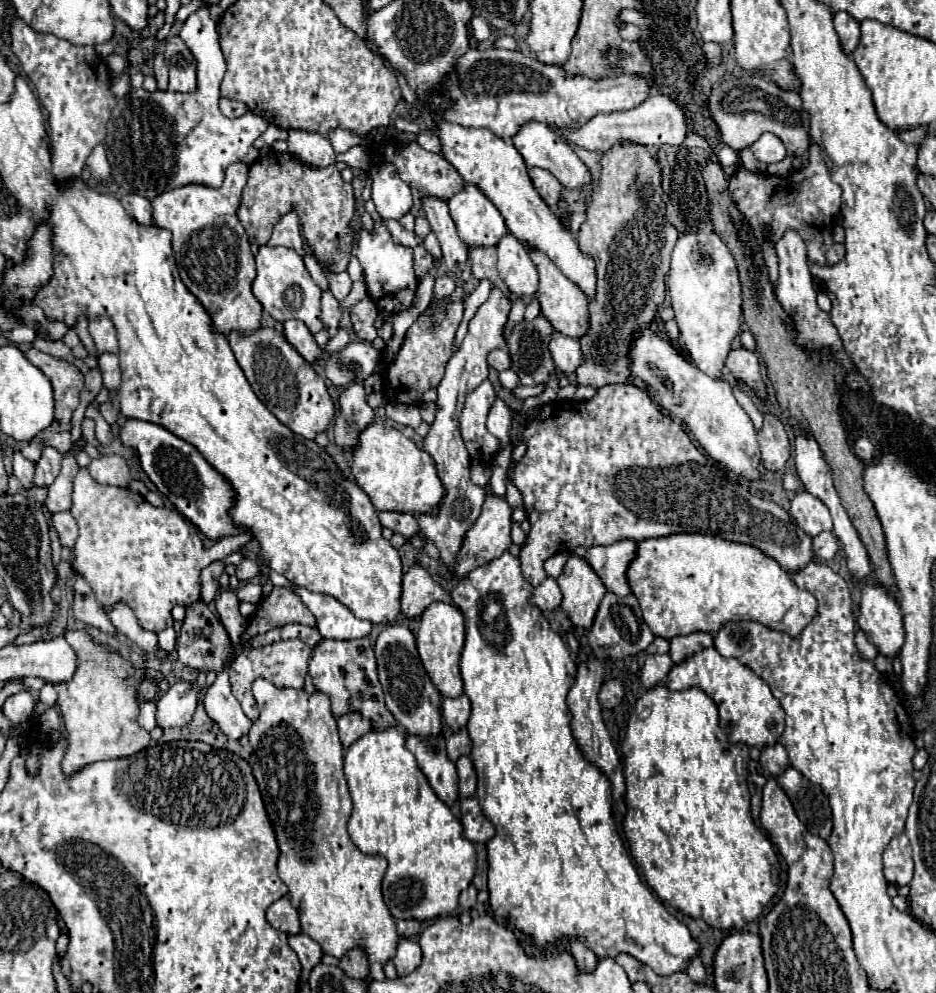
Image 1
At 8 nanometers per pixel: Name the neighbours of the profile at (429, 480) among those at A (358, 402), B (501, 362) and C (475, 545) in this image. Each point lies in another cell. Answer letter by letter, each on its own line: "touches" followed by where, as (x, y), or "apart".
A: touches (362, 431)
B: apart
C: apart

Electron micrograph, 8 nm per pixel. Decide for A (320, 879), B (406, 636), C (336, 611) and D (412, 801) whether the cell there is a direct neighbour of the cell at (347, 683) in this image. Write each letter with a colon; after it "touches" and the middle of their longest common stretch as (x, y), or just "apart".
A: touches (329, 703)
B: touches (381, 686)
C: touches (346, 639)
D: touches (385, 728)

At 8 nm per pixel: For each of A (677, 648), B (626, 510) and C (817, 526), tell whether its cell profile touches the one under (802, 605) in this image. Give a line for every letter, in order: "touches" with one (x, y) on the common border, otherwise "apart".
A: touches (690, 633)
B: touches (724, 539)
C: apart

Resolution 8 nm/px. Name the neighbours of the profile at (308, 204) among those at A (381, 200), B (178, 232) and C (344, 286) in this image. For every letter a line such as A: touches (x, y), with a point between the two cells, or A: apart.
A: apart
B: touches (238, 206)
C: touches (335, 272)

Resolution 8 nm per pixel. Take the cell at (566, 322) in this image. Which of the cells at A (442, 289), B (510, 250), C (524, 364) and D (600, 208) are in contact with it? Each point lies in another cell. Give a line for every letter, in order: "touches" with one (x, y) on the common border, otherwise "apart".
A: apart
B: touches (534, 266)
C: touches (548, 321)
D: touches (588, 318)

